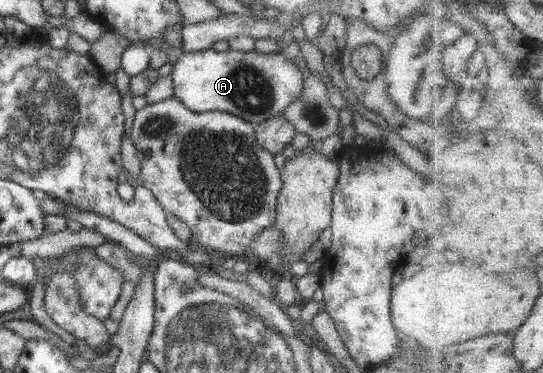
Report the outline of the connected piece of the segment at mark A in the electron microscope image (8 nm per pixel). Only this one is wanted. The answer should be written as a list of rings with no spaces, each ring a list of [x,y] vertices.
[[[207,49],[203,51],[181,54],[170,73],[173,83],[173,94],[171,97],[178,99],[185,109],[192,113],[224,112],[239,117],[251,127],[259,123],[277,117],[282,114],[283,109],[294,99],[301,95],[303,79],[301,78],[301,67],[295,62],[286,59],[282,53],[272,52],[257,54],[254,51],[239,52],[227,50],[217,53]]]

